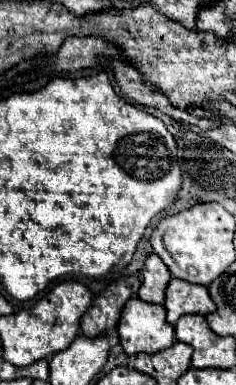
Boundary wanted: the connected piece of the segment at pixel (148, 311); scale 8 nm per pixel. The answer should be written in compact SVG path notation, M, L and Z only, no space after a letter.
M139 298L125 304L117 332L121 346L129 356L139 352L161 352L175 342L175 330L165 320L165 306L143 302Z

